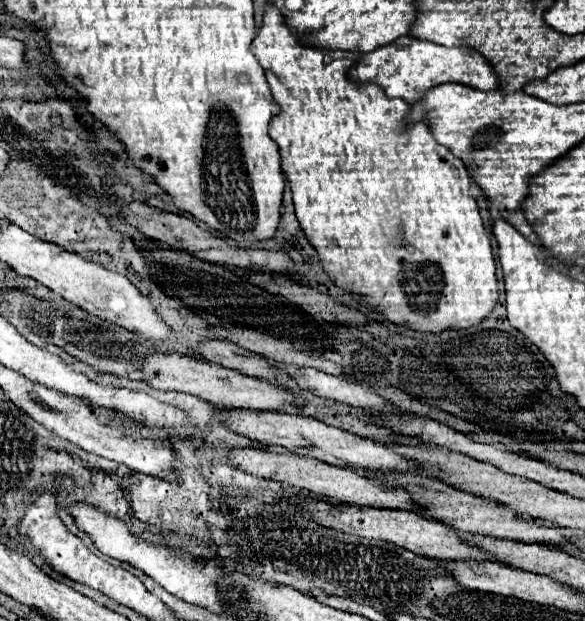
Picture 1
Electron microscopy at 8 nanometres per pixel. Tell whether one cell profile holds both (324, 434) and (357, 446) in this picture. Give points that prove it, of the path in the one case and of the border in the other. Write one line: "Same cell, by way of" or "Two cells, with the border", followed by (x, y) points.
Same cell, by way of (339, 451)

